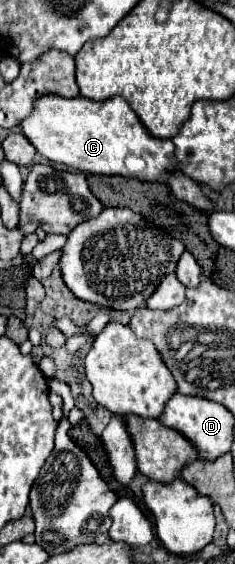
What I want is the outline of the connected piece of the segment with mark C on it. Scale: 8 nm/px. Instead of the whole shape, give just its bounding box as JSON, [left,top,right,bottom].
[22,95,178,181]

